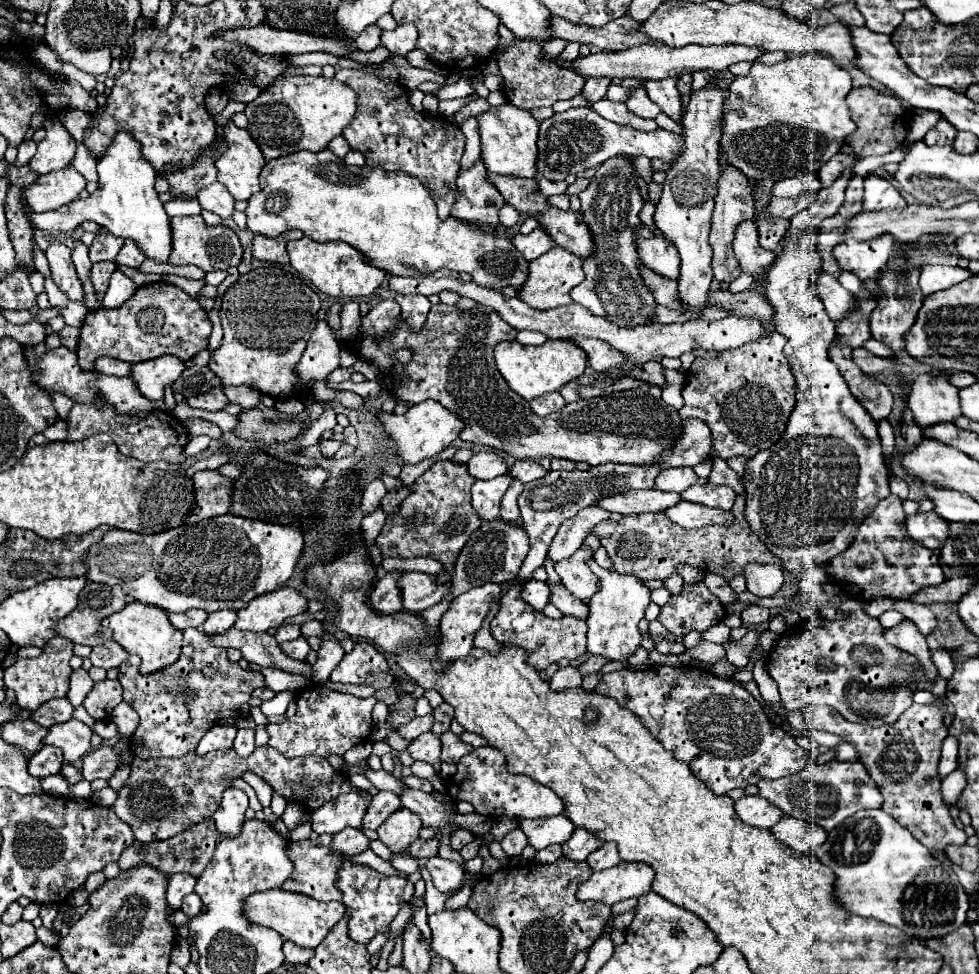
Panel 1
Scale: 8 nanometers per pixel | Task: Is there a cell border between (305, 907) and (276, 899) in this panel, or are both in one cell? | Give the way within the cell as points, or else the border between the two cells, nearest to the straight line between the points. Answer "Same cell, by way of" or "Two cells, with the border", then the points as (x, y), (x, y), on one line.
Same cell, by way of (289, 908)

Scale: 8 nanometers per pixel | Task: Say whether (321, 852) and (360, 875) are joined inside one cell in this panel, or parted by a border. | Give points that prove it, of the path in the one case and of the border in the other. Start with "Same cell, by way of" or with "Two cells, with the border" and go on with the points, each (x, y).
Two cells, with the border (341, 901), (341, 892), (337, 891), (336, 888), (336, 878), (338, 866), (341, 865), (341, 859), (343, 858)

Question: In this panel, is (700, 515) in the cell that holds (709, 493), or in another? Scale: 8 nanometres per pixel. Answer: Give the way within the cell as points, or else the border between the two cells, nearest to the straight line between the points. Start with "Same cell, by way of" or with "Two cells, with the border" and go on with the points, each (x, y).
Two cells, with the border (681, 499), (685, 500), (686, 502), (700, 503), (704, 506), (708, 506), (708, 508), (730, 511)

